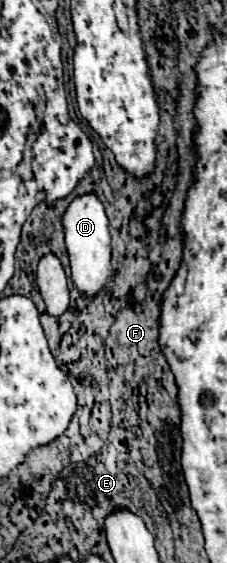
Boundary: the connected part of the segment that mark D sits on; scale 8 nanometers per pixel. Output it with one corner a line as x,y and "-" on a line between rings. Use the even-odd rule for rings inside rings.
84,193
80,197
74,197
62,215
62,225
64,225
64,239
72,267
72,279
84,295
94,297
112,275
108,219
104,213
104,205
96,197
96,193

